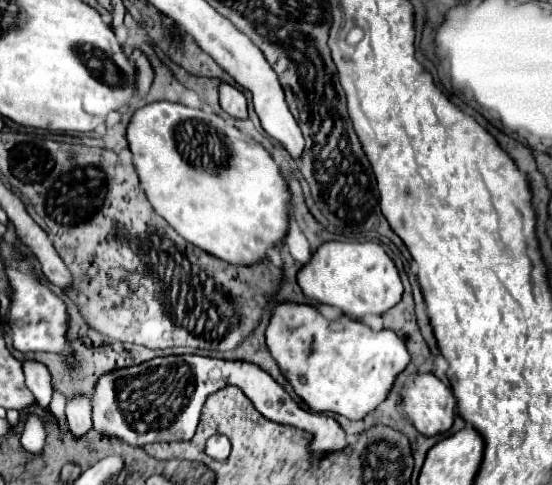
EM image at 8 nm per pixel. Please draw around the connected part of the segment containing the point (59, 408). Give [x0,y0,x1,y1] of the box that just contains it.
[51,393,69,437]

